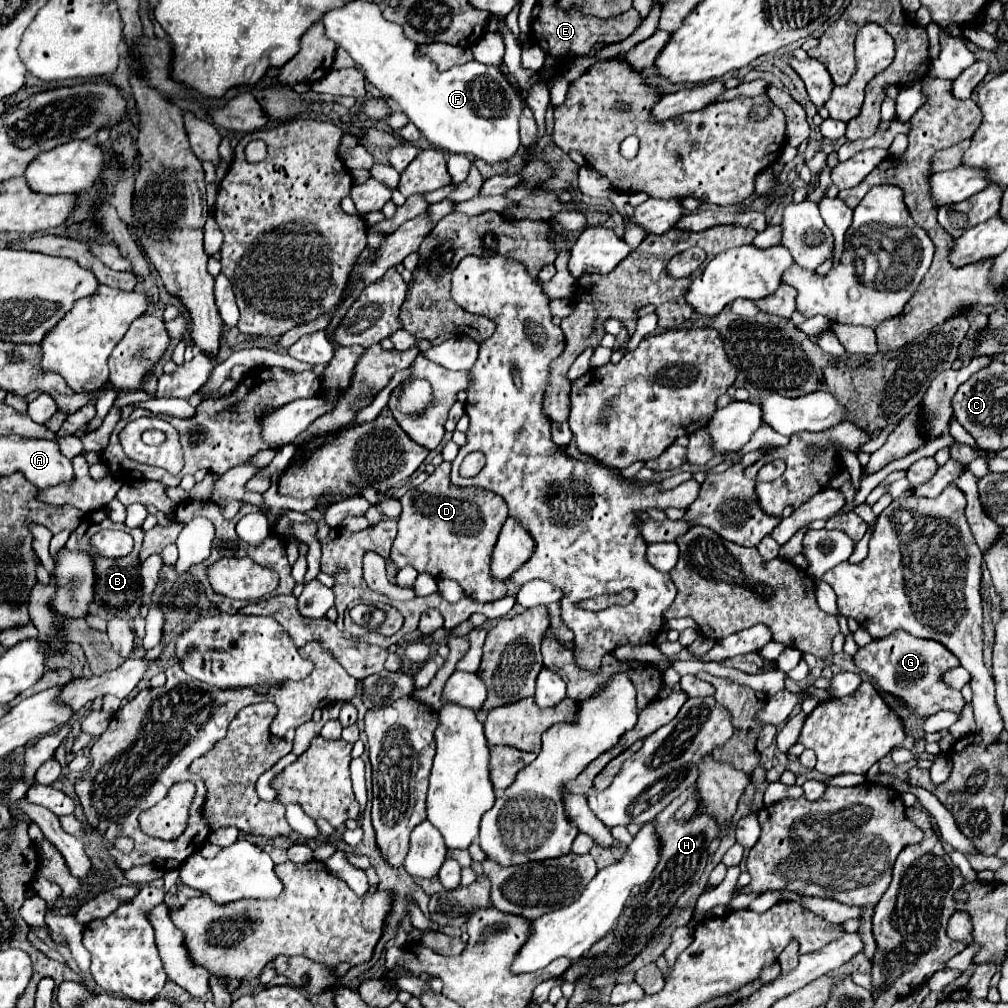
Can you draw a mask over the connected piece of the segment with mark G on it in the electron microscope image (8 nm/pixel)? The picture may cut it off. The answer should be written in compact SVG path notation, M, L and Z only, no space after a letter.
M897 630L891 632L887 638L873 640L871 644L859 648L853 656L853 662L861 672L875 680L879 692L895 696L917 716L927 718L941 710L961 712L965 706L961 692L949 688L943 682L943 674L947 670L957 668L959 660L955 658L955 654L951 654L943 644L935 640L917 638L905 630Z

